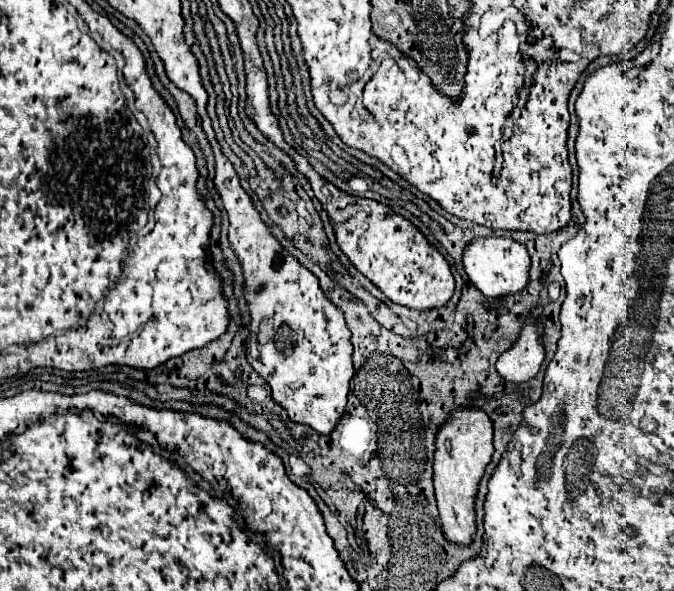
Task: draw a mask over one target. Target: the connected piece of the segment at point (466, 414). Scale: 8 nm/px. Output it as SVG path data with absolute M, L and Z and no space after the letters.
M478 409L454 411L454 415L436 435L434 487L440 515L476 515L474 503L480 479L492 459L492 453L492 423L486 413Z

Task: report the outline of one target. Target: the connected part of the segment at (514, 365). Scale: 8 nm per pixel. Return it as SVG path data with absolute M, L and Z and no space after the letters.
M528 319L520 339L514 343L514 347L510 347L508 351L504 351L498 361L496 361L496 371L512 383L524 383L528 379L532 379L542 361L544 361L544 347L540 345L538 339L538 325L536 321Z

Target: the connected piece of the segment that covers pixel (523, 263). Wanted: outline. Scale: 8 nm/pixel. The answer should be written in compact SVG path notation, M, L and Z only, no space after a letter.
M476 237L464 247L462 255L464 271L470 283L490 299L500 299L506 295L520 293L528 285L530 271L530 255L524 243L514 241L512 237Z

